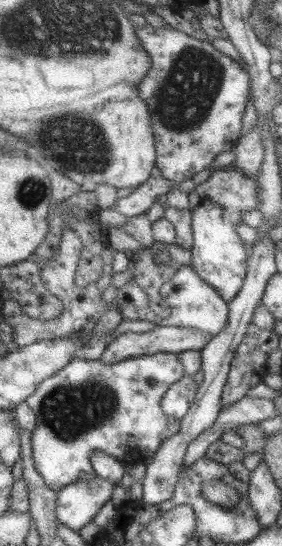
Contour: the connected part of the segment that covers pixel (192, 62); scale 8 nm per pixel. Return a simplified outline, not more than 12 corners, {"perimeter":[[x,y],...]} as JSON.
{"perimeter":[[139,26],[157,166],[180,183],[242,136],[250,74]]}

